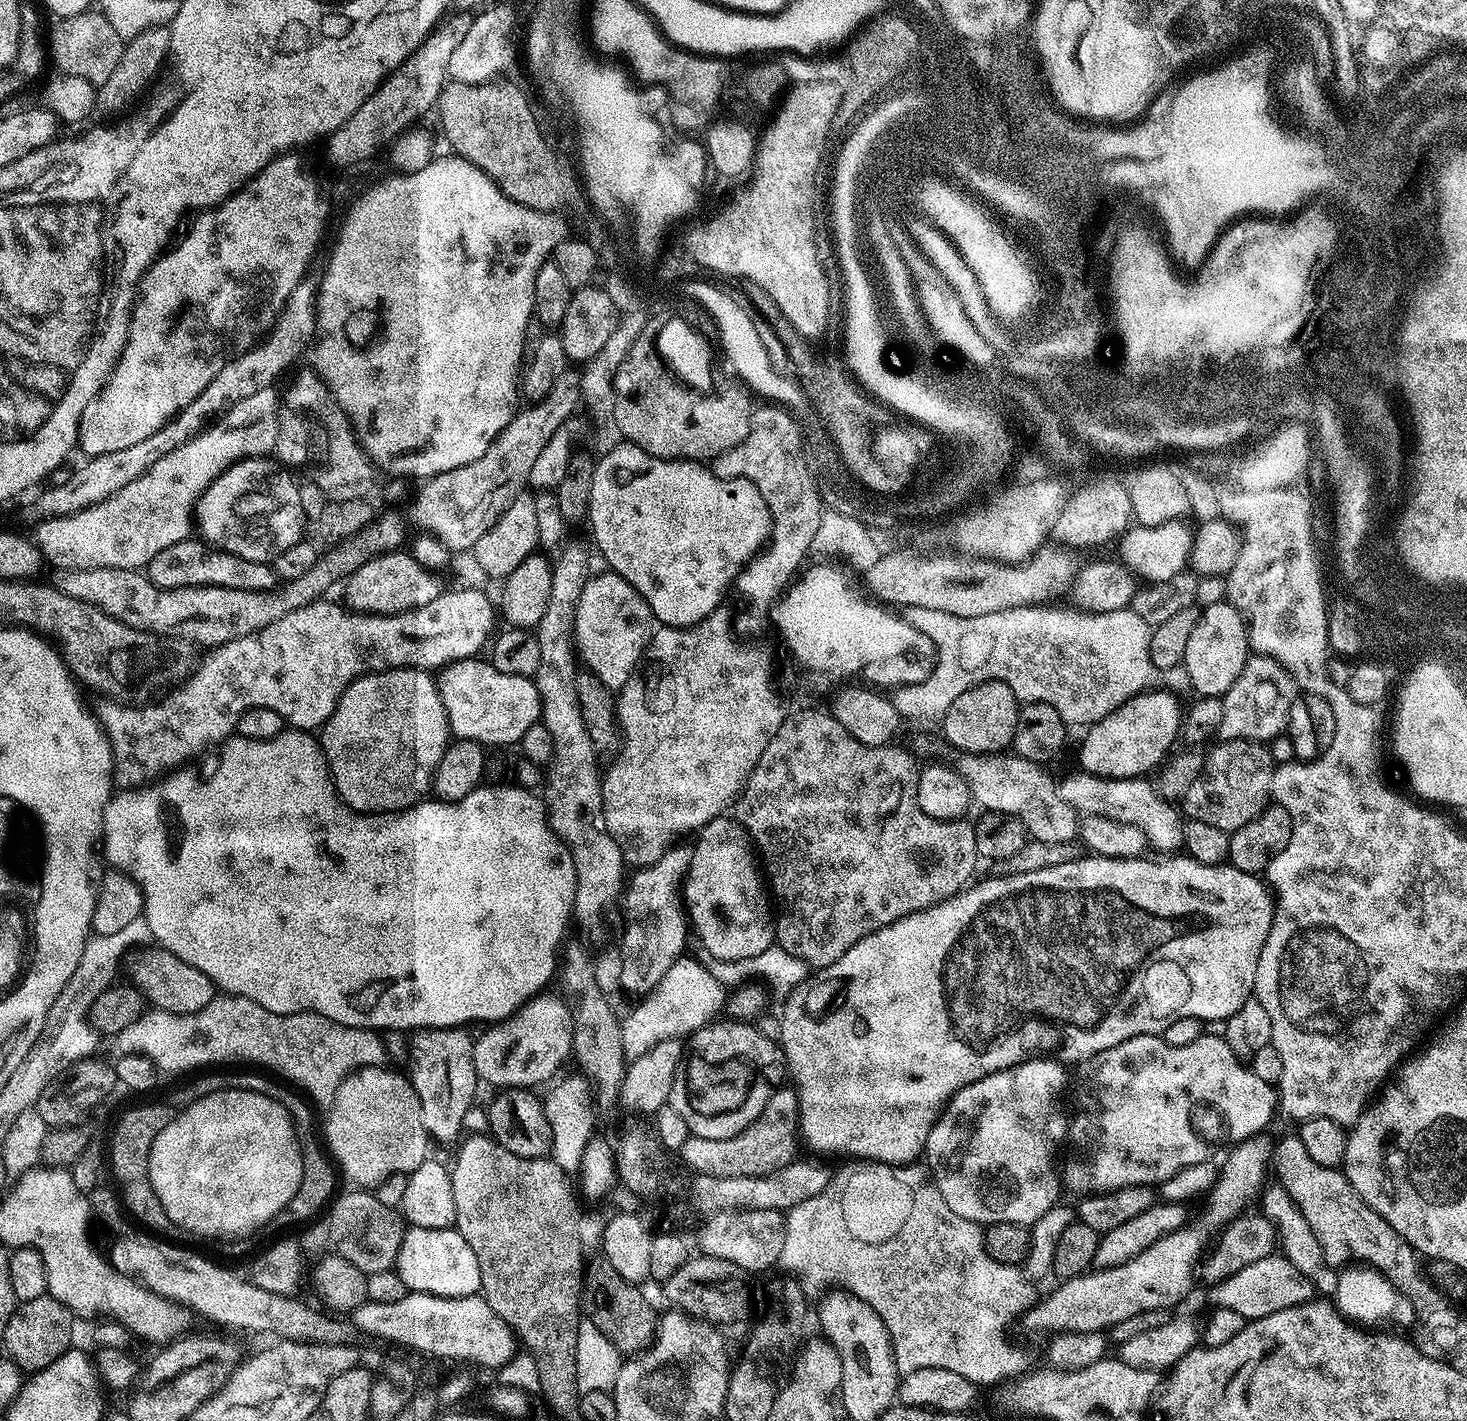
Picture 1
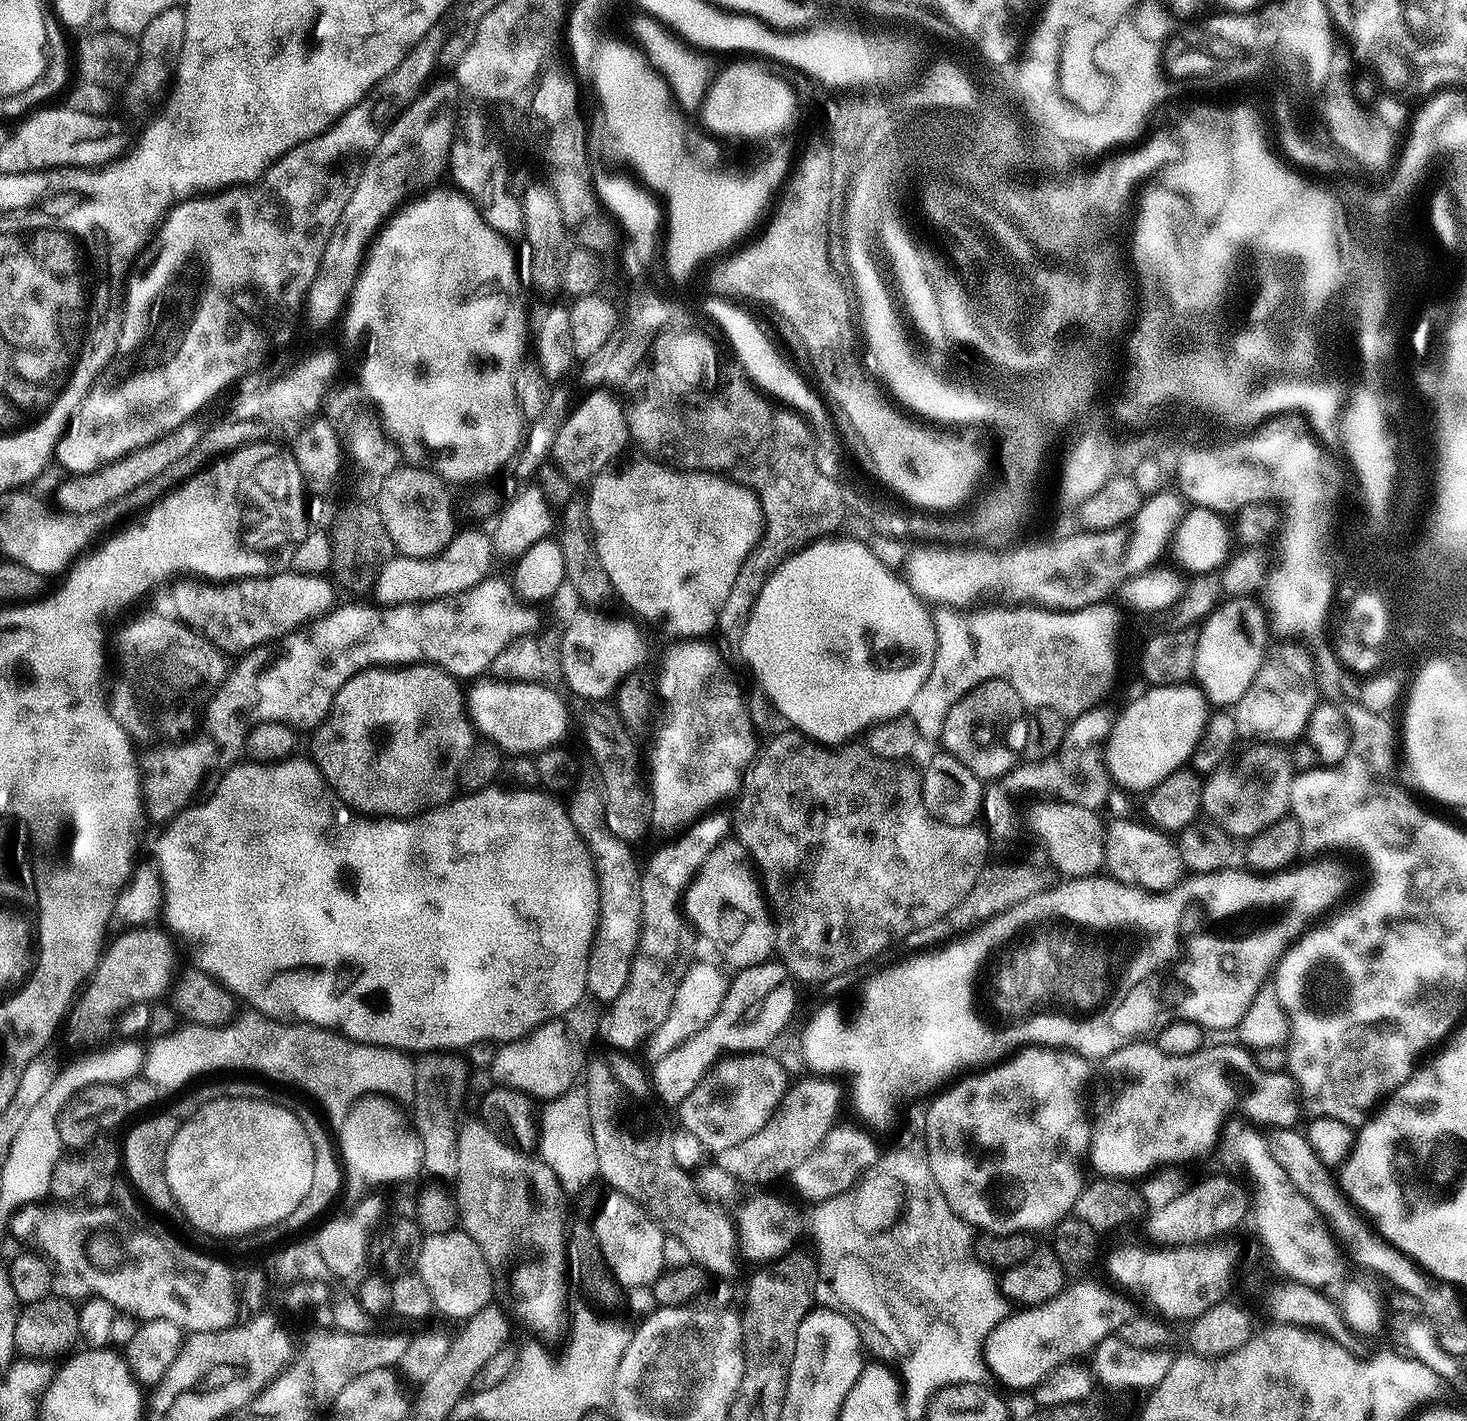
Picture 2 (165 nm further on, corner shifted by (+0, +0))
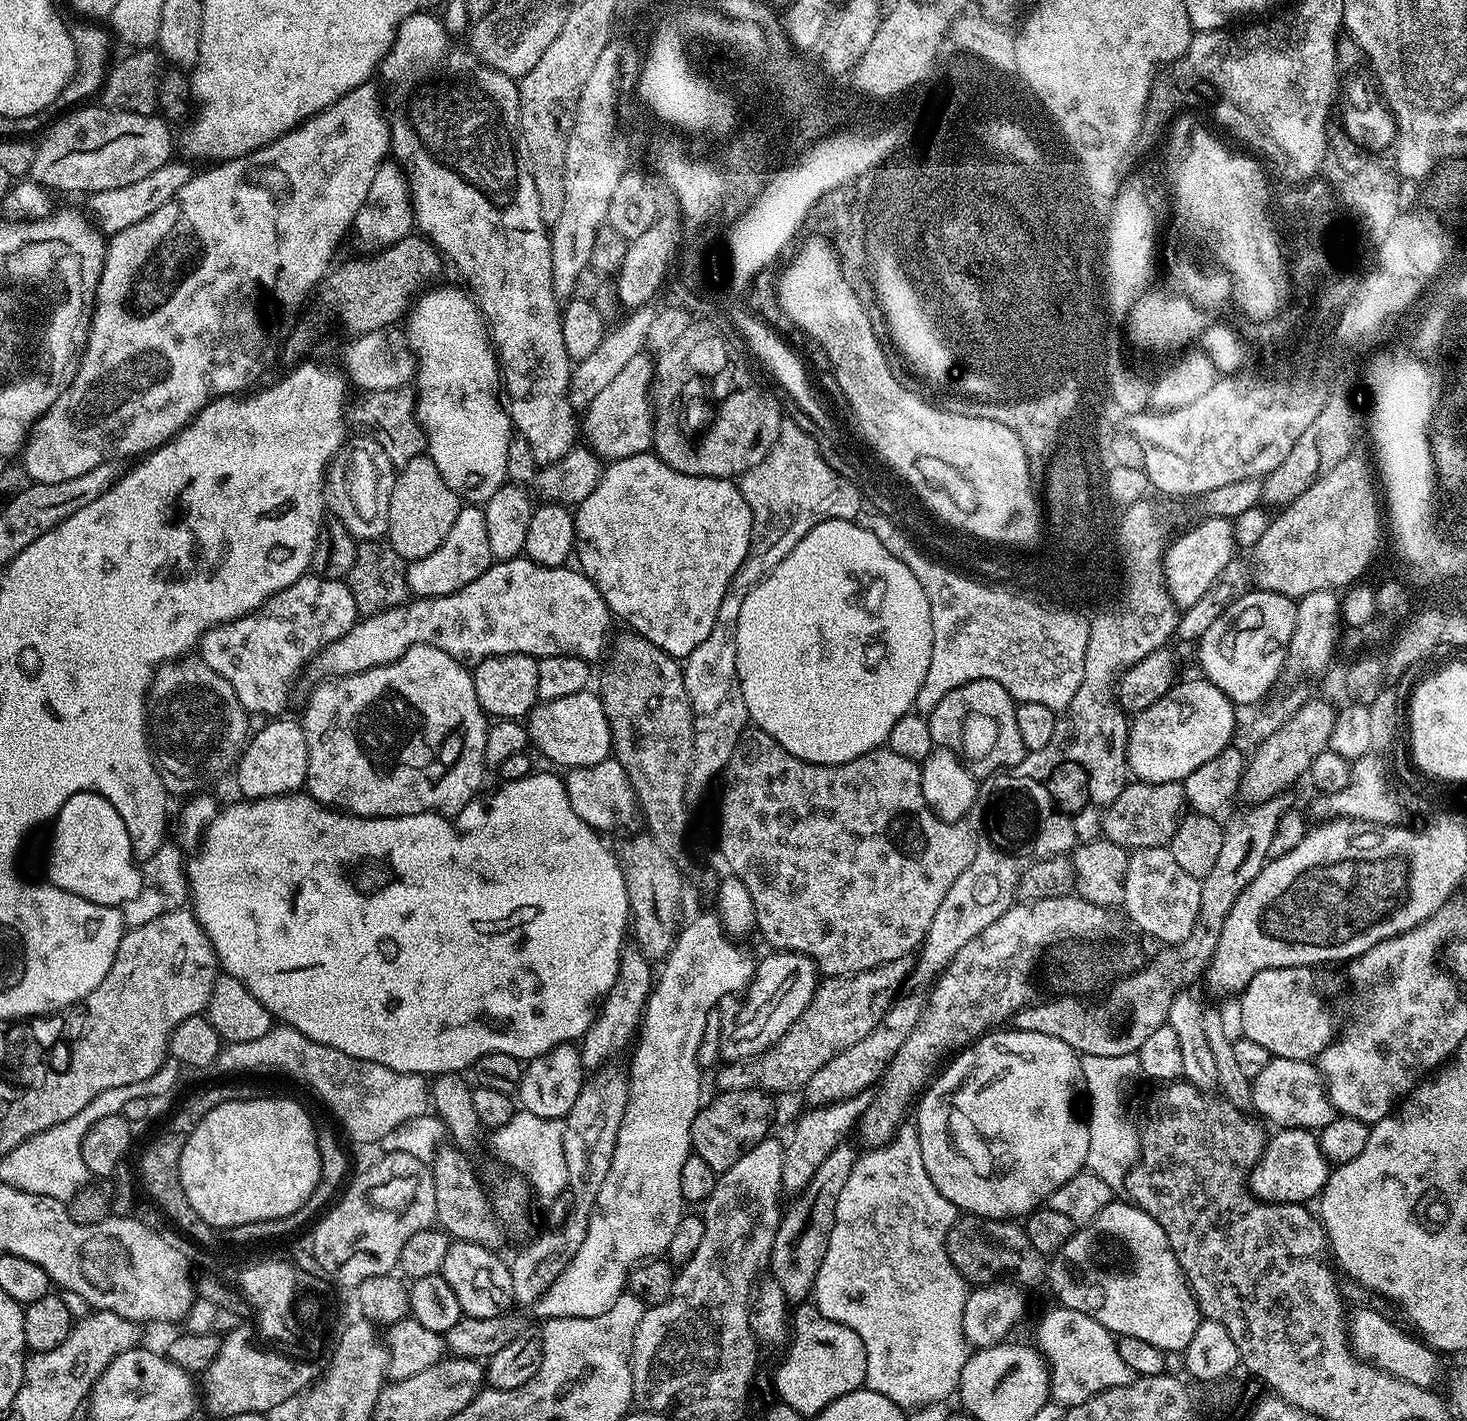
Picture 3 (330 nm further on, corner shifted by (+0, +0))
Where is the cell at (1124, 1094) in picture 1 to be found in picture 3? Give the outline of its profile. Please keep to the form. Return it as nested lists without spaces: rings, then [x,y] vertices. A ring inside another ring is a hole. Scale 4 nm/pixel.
[[[1278,1058],[1272,1061],[1251,1081],[1252,1105],[1269,1120],[1277,1129],[1307,1128],[1319,1130],[1336,1117],[1337,1110],[1330,1102],[1328,1089],[1324,1086],[1324,1077],[1319,1067],[1311,1060]]]

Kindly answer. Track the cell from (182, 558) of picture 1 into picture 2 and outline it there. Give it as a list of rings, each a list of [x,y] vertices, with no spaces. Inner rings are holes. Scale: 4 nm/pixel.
[[[285,570],[273,576],[254,576],[225,586],[184,582],[172,596],[171,611],[175,619],[208,639],[219,652],[240,658],[278,642],[331,612],[337,603],[337,589],[334,584],[332,589],[328,579],[327,575],[307,576]]]

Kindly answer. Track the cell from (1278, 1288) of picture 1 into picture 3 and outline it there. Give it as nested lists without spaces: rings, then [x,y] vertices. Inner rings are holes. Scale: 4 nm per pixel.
[[[1360,1308],[1349,1315],[1346,1320],[1346,1331],[1350,1350],[1365,1364],[1373,1364],[1388,1372],[1391,1376],[1402,1378],[1406,1382],[1414,1382],[1414,1386],[1432,1388],[1440,1376],[1440,1364],[1437,1353],[1421,1342],[1415,1335],[1407,1336],[1399,1328],[1391,1324],[1380,1312],[1372,1308]]]

